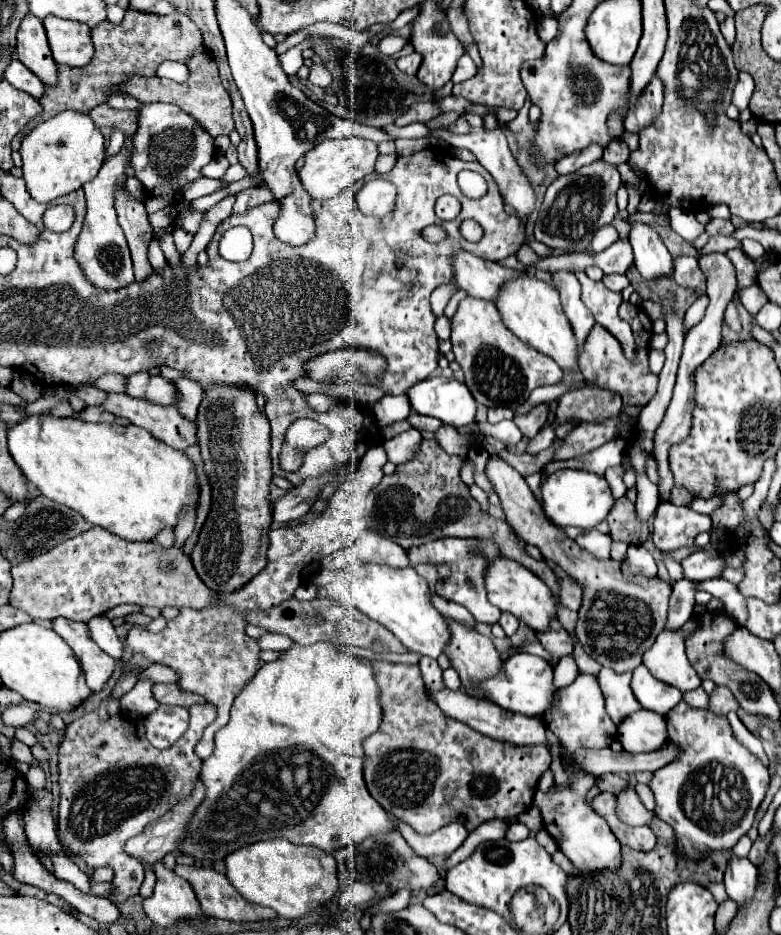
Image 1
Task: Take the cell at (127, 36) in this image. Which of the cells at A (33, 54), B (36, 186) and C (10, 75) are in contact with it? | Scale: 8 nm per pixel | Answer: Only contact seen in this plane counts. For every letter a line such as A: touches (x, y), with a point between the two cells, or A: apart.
A: touches (55, 76)
B: touches (57, 113)
C: touches (43, 91)

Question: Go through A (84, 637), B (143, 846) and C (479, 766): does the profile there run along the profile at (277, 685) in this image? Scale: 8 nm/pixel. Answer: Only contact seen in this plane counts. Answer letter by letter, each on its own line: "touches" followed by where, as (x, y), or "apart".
A: apart
B: touches (195, 811)
C: touches (368, 736)

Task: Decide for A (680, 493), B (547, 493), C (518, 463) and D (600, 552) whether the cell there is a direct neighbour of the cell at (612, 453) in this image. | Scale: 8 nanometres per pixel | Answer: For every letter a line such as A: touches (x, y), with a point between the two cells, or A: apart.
A: apart
B: touches (578, 469)
C: touches (546, 464)
D: apart

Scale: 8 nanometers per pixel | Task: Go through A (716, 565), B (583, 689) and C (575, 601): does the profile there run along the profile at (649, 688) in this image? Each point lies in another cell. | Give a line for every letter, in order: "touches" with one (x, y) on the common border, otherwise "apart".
A: apart
B: apart
C: apart

